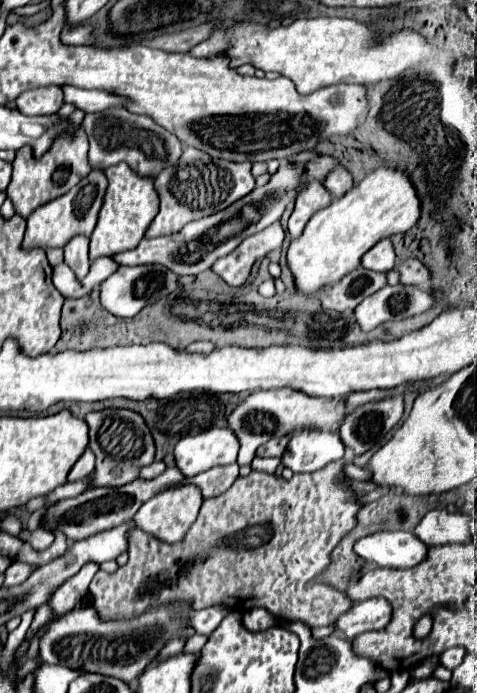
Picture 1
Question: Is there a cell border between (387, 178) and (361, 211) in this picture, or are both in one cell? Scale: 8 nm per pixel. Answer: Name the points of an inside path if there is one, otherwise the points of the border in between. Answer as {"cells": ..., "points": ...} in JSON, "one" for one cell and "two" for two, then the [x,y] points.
{"cells":"one","points":[[374,192]]}

